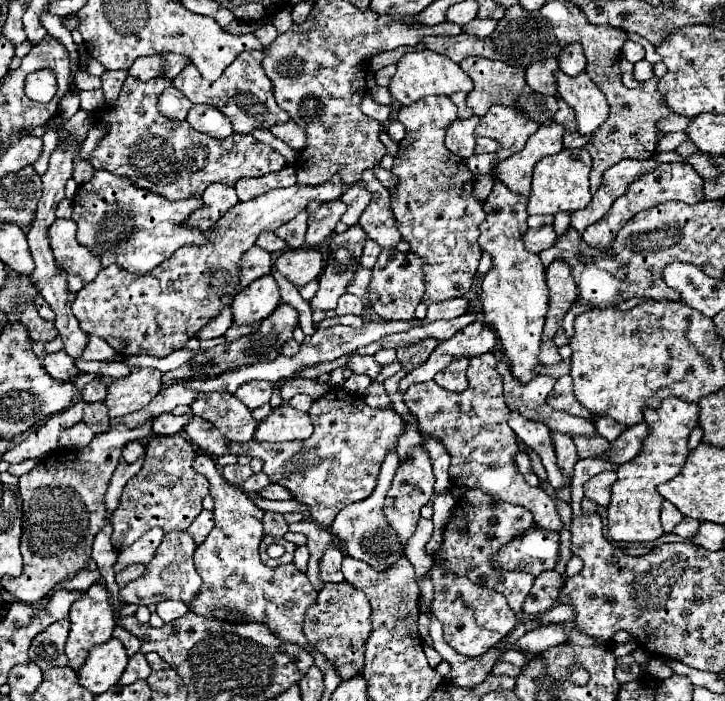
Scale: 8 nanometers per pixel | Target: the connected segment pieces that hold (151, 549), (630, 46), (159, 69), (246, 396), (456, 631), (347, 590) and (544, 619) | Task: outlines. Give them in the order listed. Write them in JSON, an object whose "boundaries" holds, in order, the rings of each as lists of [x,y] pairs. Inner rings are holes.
{"boundaries":[[[[151,528],[135,544],[131,544],[123,552],[119,552],[119,560],[115,564],[115,572],[119,572],[121,568],[125,568],[125,566],[129,566],[133,562],[149,564],[149,560],[155,556],[155,550],[159,548],[159,544],[163,540],[163,534],[165,532],[161,528]]],[[[631,40],[625,42],[625,46],[623,46],[621,52],[623,52],[623,56],[625,56],[629,62],[639,62],[639,60],[645,58],[645,48],[643,48],[641,44],[631,42]]],[[[167,52],[167,54],[149,56],[149,58],[137,58],[135,64],[131,66],[129,74],[143,80],[143,82],[147,82],[151,78],[159,78],[159,76],[173,80],[189,64],[191,64],[189,56]]],[[[259,380],[245,382],[235,390],[235,398],[239,398],[251,410],[267,404],[271,400],[271,394],[273,394],[273,384],[271,382],[259,382]]],[[[431,566],[433,580],[433,614],[441,620],[445,642],[459,654],[477,658],[485,654],[489,648],[497,646],[513,628],[515,628],[515,612],[509,608],[505,596],[499,592],[481,588],[473,584],[469,578],[461,578],[455,572],[443,570],[439,566]]],[[[349,582],[325,584],[315,602],[309,606],[303,632],[313,650],[323,654],[337,670],[341,680],[359,676],[365,666],[365,642],[371,636],[371,604],[367,596]]],[[[557,604],[555,608],[551,608],[549,612],[545,612],[545,614],[541,614],[537,620],[539,620],[539,624],[553,624],[553,622],[569,622],[573,618],[573,608],[569,608],[569,606],[565,606],[565,604]]]]}

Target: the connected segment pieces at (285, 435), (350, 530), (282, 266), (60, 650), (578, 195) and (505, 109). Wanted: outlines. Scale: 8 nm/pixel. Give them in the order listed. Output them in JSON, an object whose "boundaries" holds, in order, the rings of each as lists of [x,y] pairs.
{"boundaries":[[[[287,404],[273,410],[255,430],[255,440],[261,442],[287,442],[307,440],[313,434],[313,424],[307,412],[295,410]]],[[[389,450],[385,460],[383,460],[383,466],[381,466],[381,472],[379,472],[379,482],[377,482],[377,488],[375,492],[363,502],[357,502],[357,504],[349,504],[345,506],[337,518],[333,520],[331,524],[331,534],[341,540],[341,544],[345,544],[345,550],[351,558],[357,558],[357,560],[363,560],[367,564],[371,564],[371,568],[375,570],[385,570],[389,568],[399,556],[401,556],[401,540],[397,538],[397,534],[393,532],[393,528],[389,526],[385,514],[383,514],[383,500],[385,500],[385,494],[387,494],[387,488],[393,480],[393,472],[397,472],[399,468],[399,456],[395,450]]],[[[299,248],[281,252],[275,260],[275,266],[281,274],[287,276],[297,288],[315,280],[321,272],[321,252],[317,248]]],[[[67,618],[51,624],[45,632],[37,634],[29,648],[31,662],[35,662],[43,672],[53,666],[69,666],[69,660],[65,656],[67,634],[69,634]]],[[[561,150],[555,156],[543,158],[533,170],[533,190],[529,194],[527,212],[529,214],[557,214],[557,212],[575,212],[589,204],[589,168],[591,156],[587,150]]],[[[493,106],[477,124],[475,134],[493,138],[499,142],[499,148],[495,152],[495,162],[491,168],[491,176],[495,176],[495,166],[509,158],[511,154],[523,150],[527,138],[537,132],[537,124],[531,122],[529,118],[521,116],[515,108],[509,106]]]]}

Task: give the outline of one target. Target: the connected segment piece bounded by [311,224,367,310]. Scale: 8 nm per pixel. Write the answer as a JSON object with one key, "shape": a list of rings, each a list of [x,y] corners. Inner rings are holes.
{"shape":[[[359,224],[351,226],[343,234],[333,234],[329,238],[327,266],[323,270],[323,276],[319,278],[319,290],[311,300],[313,308],[337,308],[337,300],[341,298],[341,294],[345,294],[345,288],[353,278],[353,272],[357,270],[365,240],[367,236]]]}

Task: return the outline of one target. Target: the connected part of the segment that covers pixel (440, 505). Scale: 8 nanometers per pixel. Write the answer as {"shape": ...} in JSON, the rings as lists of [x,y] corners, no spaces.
{"shape":[[[451,490],[445,496],[435,496],[432,516],[434,531],[425,547],[426,552],[429,552],[429,554],[435,554],[435,550],[441,546],[443,528],[445,528],[445,524],[451,519],[451,512],[453,512],[455,504],[457,504],[457,501],[453,498],[453,492]]]}

